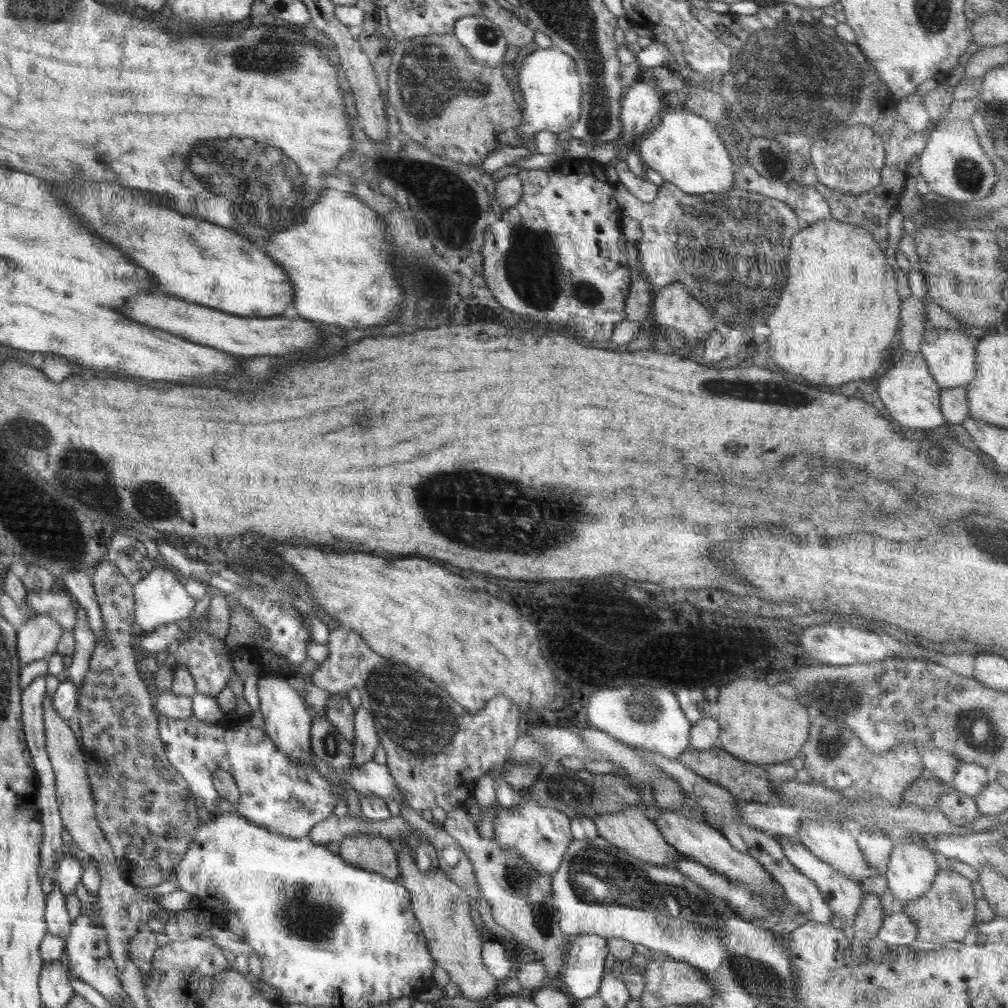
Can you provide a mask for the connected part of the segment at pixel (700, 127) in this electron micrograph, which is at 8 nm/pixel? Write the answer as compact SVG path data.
M681 106L665 108L660 124L640 136L638 152L645 168L656 170L685 193L715 193L734 188L734 165L714 125Z

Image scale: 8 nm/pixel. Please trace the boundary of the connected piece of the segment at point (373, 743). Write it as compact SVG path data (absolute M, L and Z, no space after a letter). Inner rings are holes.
M361 706L355 708L354 714L354 734L353 747L354 758L350 767L357 767L374 756L374 750L380 747L377 728L372 720L372 716Z

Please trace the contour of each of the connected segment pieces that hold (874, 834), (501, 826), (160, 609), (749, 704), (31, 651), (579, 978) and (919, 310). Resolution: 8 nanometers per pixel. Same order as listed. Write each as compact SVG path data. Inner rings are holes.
M865 829L857 836L856 841L871 868L886 876L894 837L884 834L882 830Z
M535 800L520 801L511 808L498 805L498 810L492 839L501 847L518 853L537 876L552 876L558 870L567 846L574 839L569 816Z
M163 563L154 566L152 572L146 574L142 581L134 585L135 595L135 626L141 633L152 632L159 626L176 623L184 620L193 611L195 600L188 595L184 585L180 583L181 578L171 568Z
M734 680L722 686L718 696L719 747L741 761L757 765L776 764L796 757L806 742L810 720L806 708L792 698L782 698L776 686L764 680Z
M34 615L18 630L19 661L24 666L52 656L63 633L60 623L48 615Z
M598 934L578 935L565 959L561 983L573 1002L590 998L599 992L604 978L604 965L609 954L608 940Z
M909 296L901 302L900 342L905 352L919 352L927 320L926 307L922 300Z

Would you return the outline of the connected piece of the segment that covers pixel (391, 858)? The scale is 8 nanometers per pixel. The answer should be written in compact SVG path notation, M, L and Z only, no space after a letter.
M358 833L339 842L339 855L350 865L369 870L400 882L397 853L388 838Z

